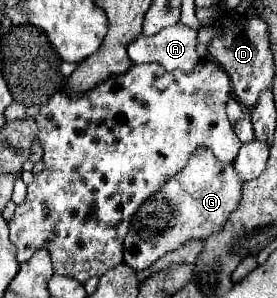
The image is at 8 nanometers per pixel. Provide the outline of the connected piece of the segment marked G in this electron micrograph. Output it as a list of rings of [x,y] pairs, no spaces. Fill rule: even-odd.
[[[205,147],[201,151],[195,151],[189,157],[189,163],[185,165],[185,169],[181,169],[173,179],[167,179],[167,183],[163,183],[161,191],[157,191],[157,195],[151,195],[137,209],[137,215],[133,215],[133,219],[129,223],[129,233],[125,237],[125,263],[137,271],[143,271],[143,269],[151,267],[159,257],[189,243],[191,239],[205,239],[205,237],[221,231],[221,227],[225,225],[225,221],[229,219],[229,215],[237,209],[237,205],[241,201],[241,185],[243,185],[241,177],[233,171],[233,163],[221,163]]]

